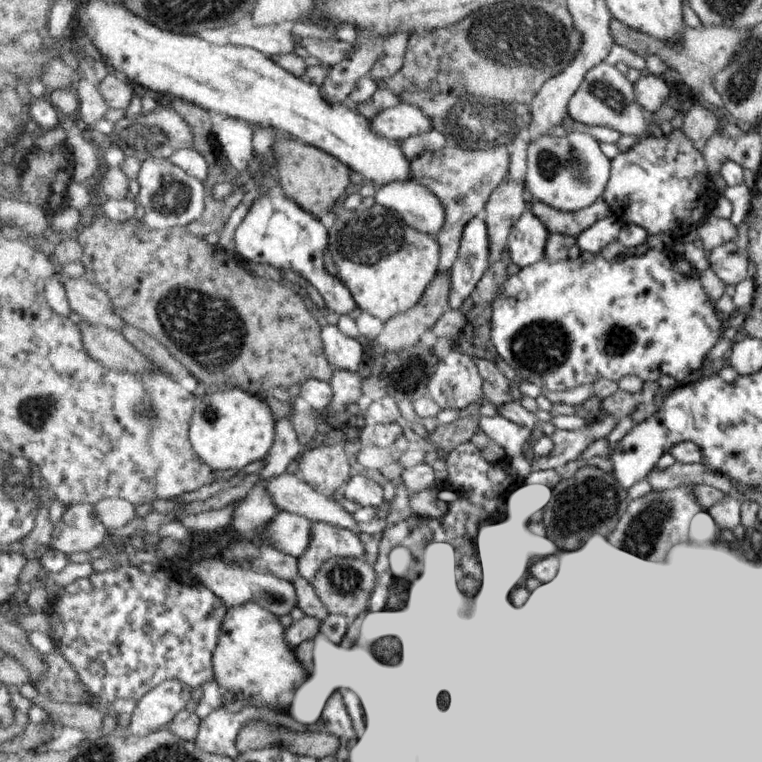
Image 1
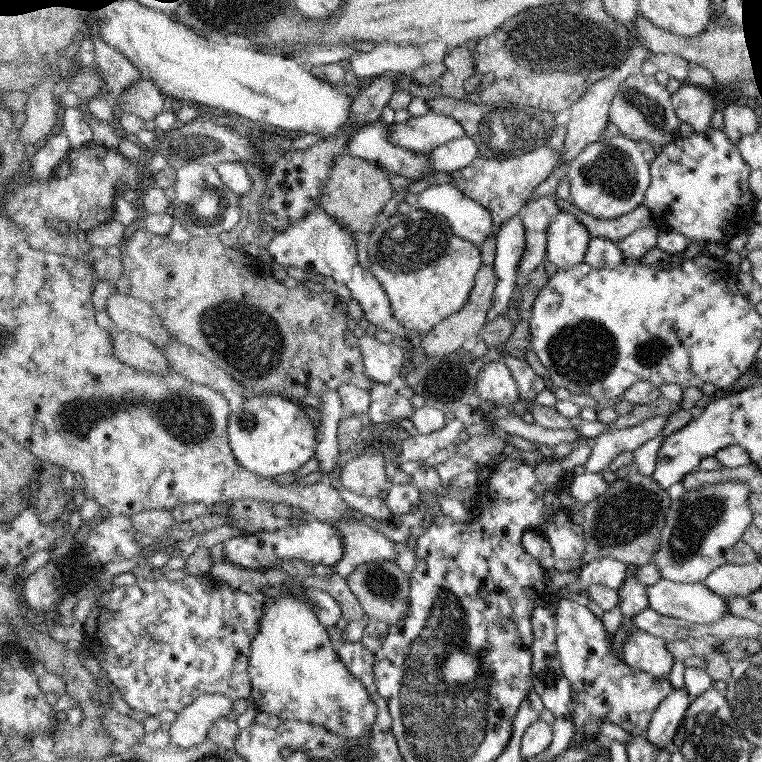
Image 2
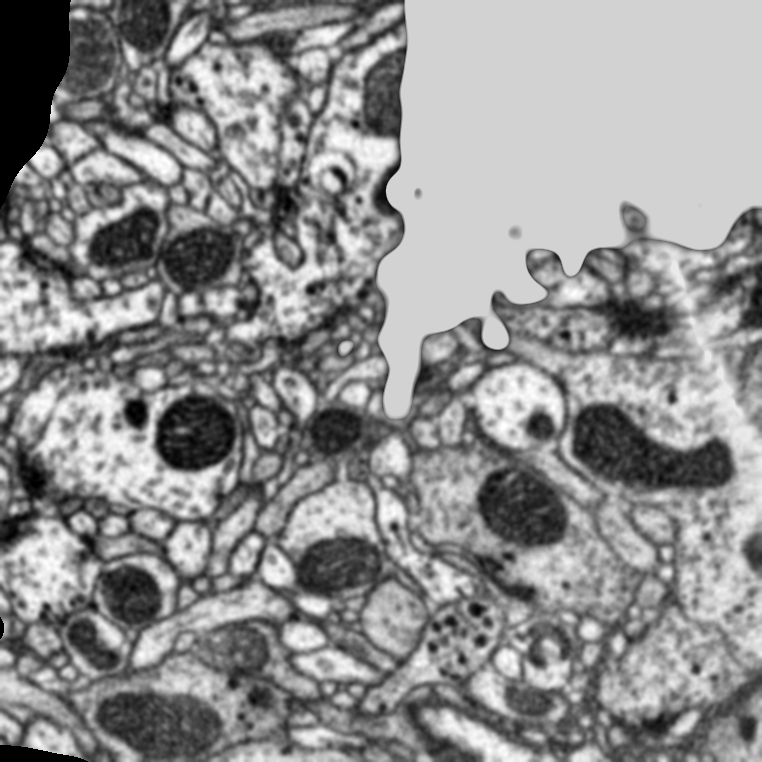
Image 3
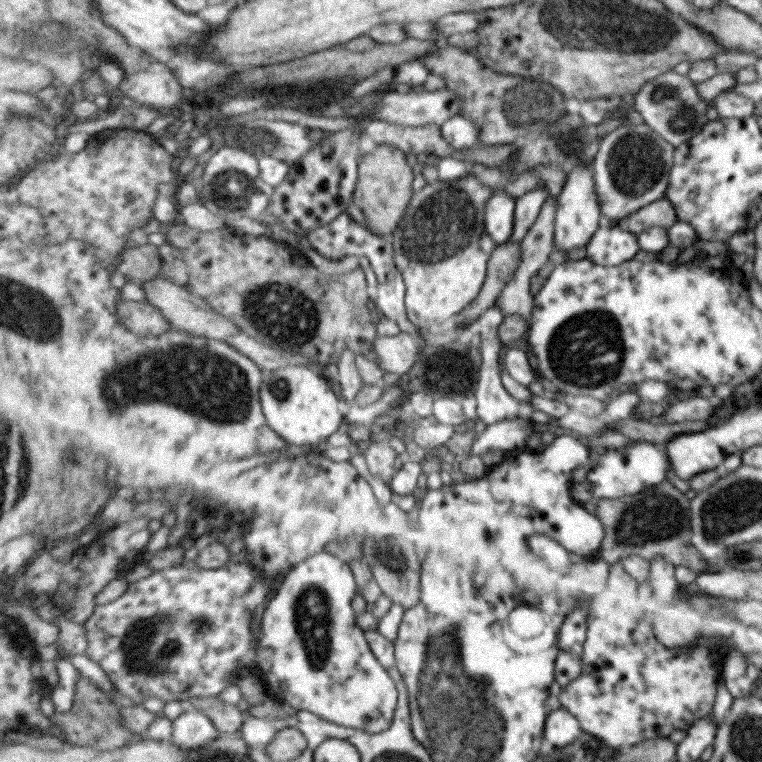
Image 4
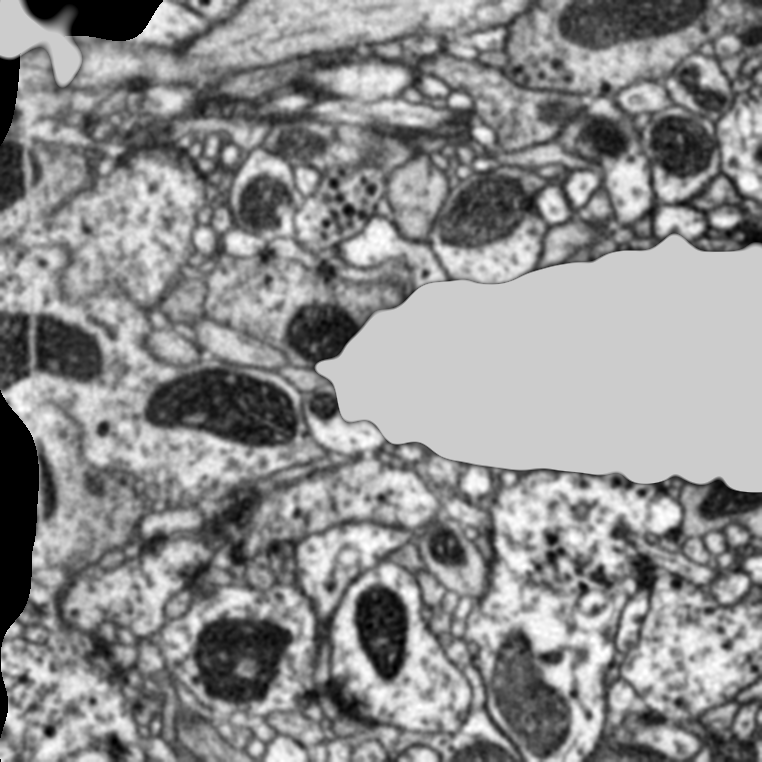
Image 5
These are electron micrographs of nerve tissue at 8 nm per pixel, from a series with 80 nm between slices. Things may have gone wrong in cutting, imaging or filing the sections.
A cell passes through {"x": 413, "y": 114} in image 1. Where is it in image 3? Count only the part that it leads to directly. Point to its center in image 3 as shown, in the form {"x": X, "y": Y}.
{"x": 334, "y": 663}

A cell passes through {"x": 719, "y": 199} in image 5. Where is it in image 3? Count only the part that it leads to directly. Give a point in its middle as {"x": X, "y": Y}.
{"x": 107, "y": 548}

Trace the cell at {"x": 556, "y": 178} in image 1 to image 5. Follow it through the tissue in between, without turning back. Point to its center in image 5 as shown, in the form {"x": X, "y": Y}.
{"x": 684, "y": 147}

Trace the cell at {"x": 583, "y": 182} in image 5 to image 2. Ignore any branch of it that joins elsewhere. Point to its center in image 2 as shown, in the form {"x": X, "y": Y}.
{"x": 511, "y": 239}

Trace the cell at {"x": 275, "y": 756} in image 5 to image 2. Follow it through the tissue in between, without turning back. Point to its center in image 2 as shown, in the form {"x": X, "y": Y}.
{"x": 191, "y": 726}

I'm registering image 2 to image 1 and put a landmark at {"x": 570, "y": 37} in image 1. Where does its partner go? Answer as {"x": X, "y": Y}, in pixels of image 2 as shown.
{"x": 603, "y": 42}

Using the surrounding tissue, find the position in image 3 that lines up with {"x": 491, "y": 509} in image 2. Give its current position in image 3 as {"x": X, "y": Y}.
{"x": 327, "y": 300}

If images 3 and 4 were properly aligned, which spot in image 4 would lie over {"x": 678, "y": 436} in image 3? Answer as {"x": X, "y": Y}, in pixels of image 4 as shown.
{"x": 153, "y": 417}

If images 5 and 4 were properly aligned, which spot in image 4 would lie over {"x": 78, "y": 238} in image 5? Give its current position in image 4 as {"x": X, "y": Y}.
{"x": 41, "y": 205}

